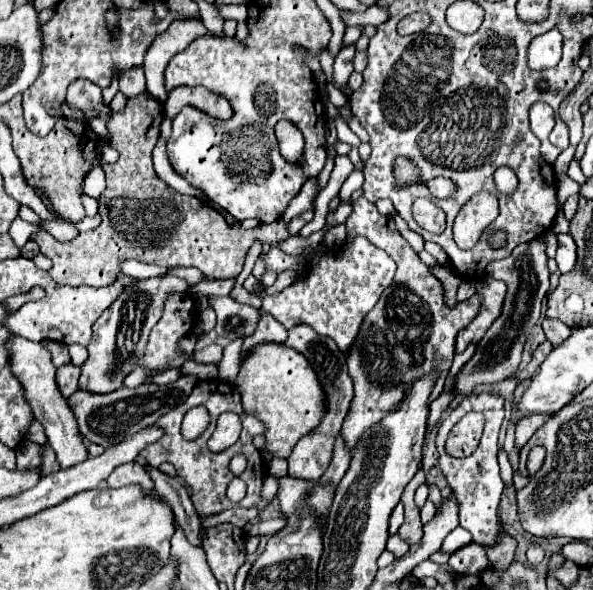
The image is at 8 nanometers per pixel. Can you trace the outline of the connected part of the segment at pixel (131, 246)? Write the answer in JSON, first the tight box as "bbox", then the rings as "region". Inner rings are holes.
{"bbox":[30,91,305,287],"region":[[[149,91],[127,99],[125,109],[111,115],[107,123],[109,144],[119,151],[119,159],[113,165],[103,163],[107,189],[103,191],[99,205],[101,225],[87,233],[81,233],[69,243],[37,240],[36,233],[30,237],[39,245],[41,253],[53,261],[49,269],[51,279],[59,285],[71,287],[103,287],[115,281],[119,263],[125,259],[137,259],[167,269],[197,267],[213,279],[229,279],[241,273],[255,239],[271,245],[269,253],[259,255],[265,261],[267,271],[299,271],[305,265],[305,257],[287,255],[277,247],[279,241],[287,239],[287,225],[283,219],[267,225],[257,225],[255,229],[231,227],[225,217],[205,201],[201,201],[199,197],[181,195],[159,179],[153,166],[152,151],[159,141],[159,126],[163,117],[163,105],[155,97],[151,97]]]}

